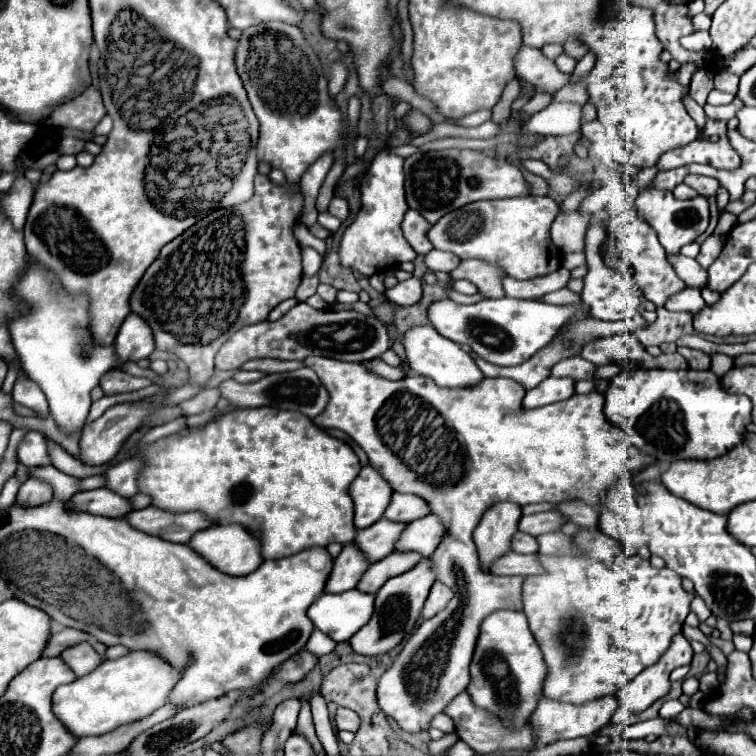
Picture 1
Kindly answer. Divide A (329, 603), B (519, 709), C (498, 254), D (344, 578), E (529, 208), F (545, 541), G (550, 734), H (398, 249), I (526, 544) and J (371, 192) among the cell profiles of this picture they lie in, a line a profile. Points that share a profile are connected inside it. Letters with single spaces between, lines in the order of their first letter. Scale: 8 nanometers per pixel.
A
B
C E
D
F
G
H J
I

